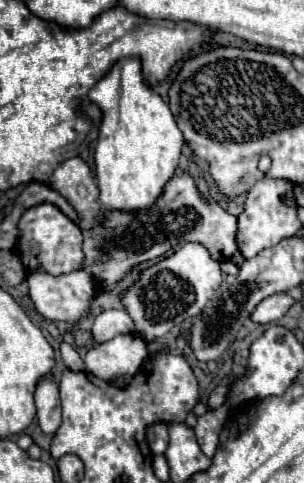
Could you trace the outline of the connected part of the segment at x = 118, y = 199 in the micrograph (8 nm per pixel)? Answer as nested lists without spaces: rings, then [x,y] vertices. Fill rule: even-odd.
[[[120,59],[90,91],[90,101],[102,109],[100,137],[94,153],[100,203],[106,209],[142,211],[152,207],[174,177],[184,137],[170,107],[144,85],[138,59]]]

